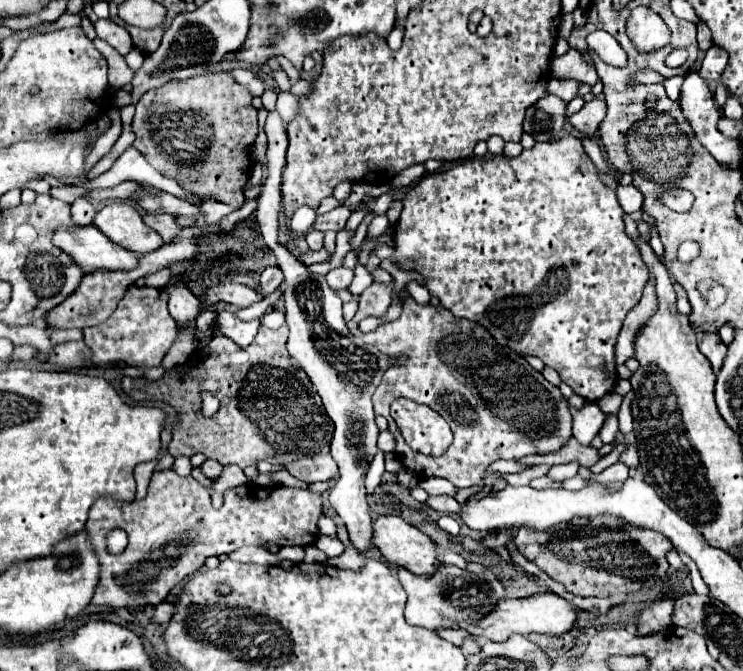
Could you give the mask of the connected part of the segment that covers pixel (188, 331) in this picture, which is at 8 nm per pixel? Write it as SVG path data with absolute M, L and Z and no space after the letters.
M195 319L186 326L177 324L177 328L179 328L177 340L175 340L173 346L169 348L169 352L167 352L167 356L163 358L163 364L161 364L165 370L171 370L173 366L185 364L185 362L187 362L187 356L191 356L191 352L195 350L195 344L193 344Z

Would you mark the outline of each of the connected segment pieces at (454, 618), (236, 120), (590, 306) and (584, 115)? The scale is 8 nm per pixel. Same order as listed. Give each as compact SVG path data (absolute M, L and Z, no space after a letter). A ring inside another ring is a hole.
M473 562L469 564L467 570L441 564L439 572L435 572L431 580L427 580L425 576L415 576L405 568L399 568L397 578L409 596L405 608L405 620L413 626L423 626L429 630L461 628L461 624L477 620L479 616L487 614L487 608L491 608L495 600L505 596L505 588L495 578L495 574L483 568L481 564L473 564Z
M217 72L217 74L203 74L187 80L171 80L161 88L155 88L151 92L145 92L141 100L135 104L137 112L133 116L133 134L135 142L133 146L145 156L145 160L159 170L167 178L175 178L183 190L193 194L195 198L215 198L217 202L229 204L233 208L241 208L245 198L243 198L243 188L249 178L251 170L251 160L247 156L247 148L253 146L259 128L257 128L257 110L251 104L253 96L251 92L237 84L231 74L227 72ZM189 112L195 116L195 142L185 142L183 148L177 148L181 128L183 134L187 134L189 124L185 116Z
M567 134L557 142L539 142L531 150L523 150L517 158L495 156L491 160L469 160L447 172L423 176L403 198L403 212L395 224L395 258L409 258L415 262L415 270L427 280L431 296L441 300L443 308L449 308L457 318L467 318L485 326L499 344L507 344L521 356L531 354L541 358L547 366L555 368L563 382L567 382L575 394L587 402L597 402L601 396L615 388L619 380L615 370L615 342L627 312L641 300L643 288L649 280L649 270L641 258L637 244L625 234L623 208L617 202L615 190L599 178L599 170L585 154L581 140Z
M595 98L591 102L585 102L585 106L573 114L569 118L569 122L573 124L575 130L579 130L583 136L597 136L597 130L599 130L599 124L603 122L605 118L605 112L607 112L607 106L605 106L605 100L601 98Z

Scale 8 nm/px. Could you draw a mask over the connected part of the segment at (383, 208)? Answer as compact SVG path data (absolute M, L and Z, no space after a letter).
M383 194L383 196L379 196L377 200L371 200L369 206L371 206L371 212L373 212L375 216L379 216L379 214L385 214L385 212L389 210L391 202L393 202L393 196L391 196L391 194Z

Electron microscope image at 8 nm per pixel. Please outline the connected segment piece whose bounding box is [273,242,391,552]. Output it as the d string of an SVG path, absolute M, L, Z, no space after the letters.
M273 244L273 254L279 260L279 268L285 274L287 290L285 312L289 326L287 352L299 362L307 372L313 386L317 388L329 418L335 424L335 434L331 440L331 456L339 464L339 478L333 480L329 488L329 502L341 516L349 530L349 540L357 552L367 552L373 548L373 518L365 500L365 474L369 464L377 454L379 428L375 424L371 396L377 390L385 368L391 366L391 358L383 356L373 344L365 344L355 338L343 320L339 296L329 288L325 276L311 274L305 264L301 264L285 246Z

